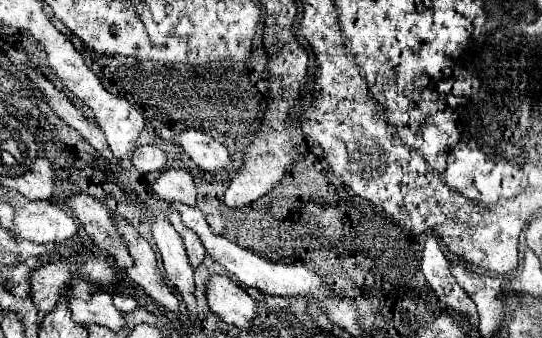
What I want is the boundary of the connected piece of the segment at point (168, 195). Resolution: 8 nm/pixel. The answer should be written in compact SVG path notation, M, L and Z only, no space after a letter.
M183 170L163 172L153 182L153 190L165 202L183 202L187 206L197 206L197 188L189 172Z

